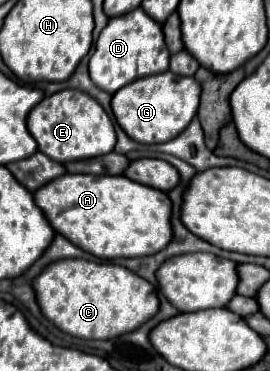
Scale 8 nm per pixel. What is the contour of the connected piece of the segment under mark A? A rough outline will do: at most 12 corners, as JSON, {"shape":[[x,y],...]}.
{"shape":[[66,174],[34,194],[50,226],[102,260],[170,242],[164,192]]}

